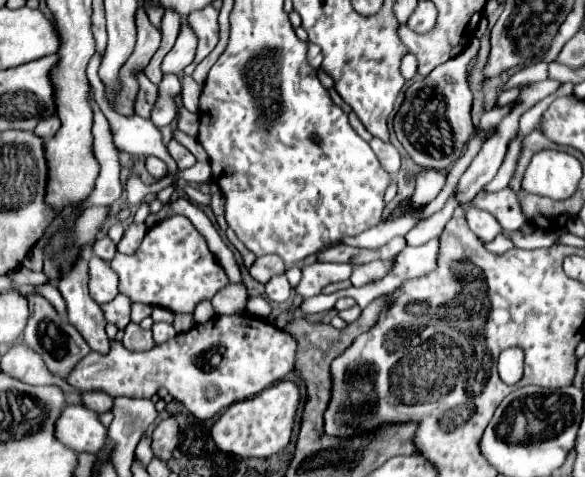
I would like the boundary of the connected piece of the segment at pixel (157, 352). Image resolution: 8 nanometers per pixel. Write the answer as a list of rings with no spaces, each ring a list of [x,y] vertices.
[[[246,314],[220,316],[220,318],[214,316],[206,324],[198,324],[196,328],[182,332],[176,338],[160,346],[154,346],[148,352],[130,352],[122,346],[122,342],[112,340],[112,348],[106,356],[90,352],[86,358],[82,358],[82,362],[78,362],[78,366],[74,366],[74,370],[70,370],[66,382],[80,392],[106,392],[114,398],[116,396],[152,398],[158,392],[158,388],[166,388],[198,420],[210,420],[222,410],[226,410],[232,402],[252,398],[266,386],[272,386],[274,382],[288,378],[288,374],[294,370],[294,356],[296,356],[296,340],[288,332],[270,326],[266,320],[252,318]]]

